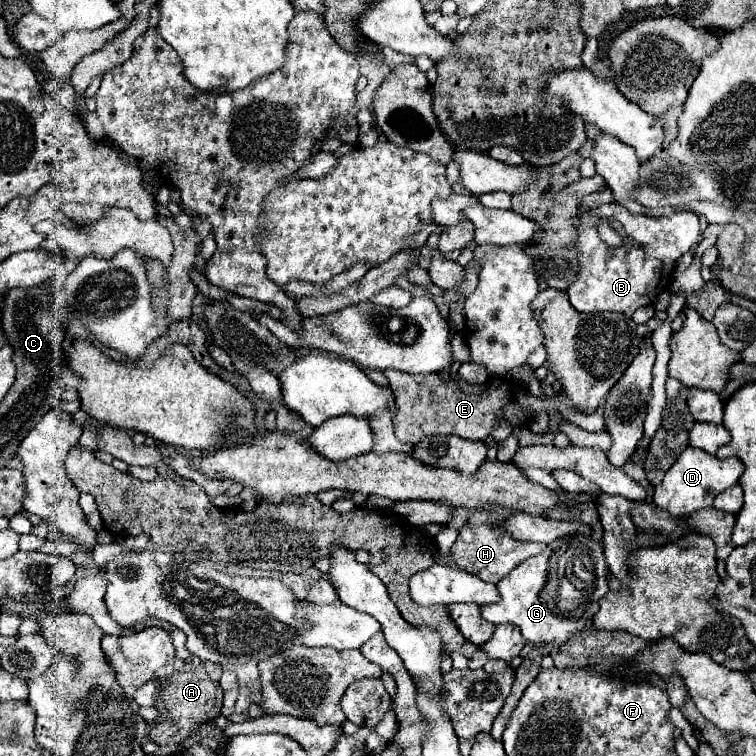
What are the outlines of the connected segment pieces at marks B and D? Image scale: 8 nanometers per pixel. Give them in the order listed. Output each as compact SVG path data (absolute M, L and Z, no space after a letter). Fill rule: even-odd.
M616 203L602 205L590 213L580 213L576 217L576 231L578 237L574 249L578 251L580 271L566 291L570 305L582 313L616 311L626 317L632 317L632 313L642 305L652 305L658 293L670 287L676 261L700 239L698 215L694 213L674 213L670 217L630 215ZM604 219L610 221L624 239L622 245L610 247L600 239L598 225Z
M686 447L684 453L676 459L676 463L668 469L664 481L654 489L652 501L658 507L666 509L672 517L686 517L698 509L710 507L718 493L722 493L730 485L738 483L742 471L744 471L744 465L736 457L722 461L714 455L708 455L702 449Z

